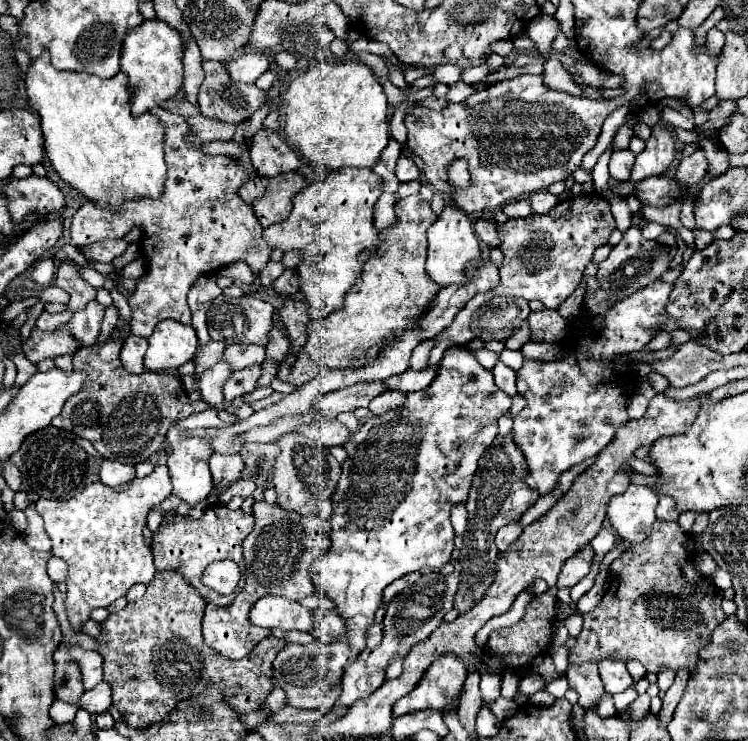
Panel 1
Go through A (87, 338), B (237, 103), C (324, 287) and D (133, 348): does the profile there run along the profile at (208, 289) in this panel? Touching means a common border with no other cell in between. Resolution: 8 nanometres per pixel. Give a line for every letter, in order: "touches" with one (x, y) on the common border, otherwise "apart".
A: apart
B: apart
C: apart
D: apart

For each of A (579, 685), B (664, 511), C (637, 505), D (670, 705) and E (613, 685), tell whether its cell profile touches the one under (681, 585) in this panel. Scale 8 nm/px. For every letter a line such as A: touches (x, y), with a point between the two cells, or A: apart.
A: touches (583, 661)
B: touches (665, 521)
C: touches (640, 541)
D: touches (683, 669)
E: touches (612, 659)

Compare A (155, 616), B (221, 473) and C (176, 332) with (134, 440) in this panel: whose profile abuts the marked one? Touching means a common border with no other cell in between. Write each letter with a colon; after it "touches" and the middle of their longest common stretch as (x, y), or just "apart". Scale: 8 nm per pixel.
A: apart
B: apart
C: touches (155, 371)

